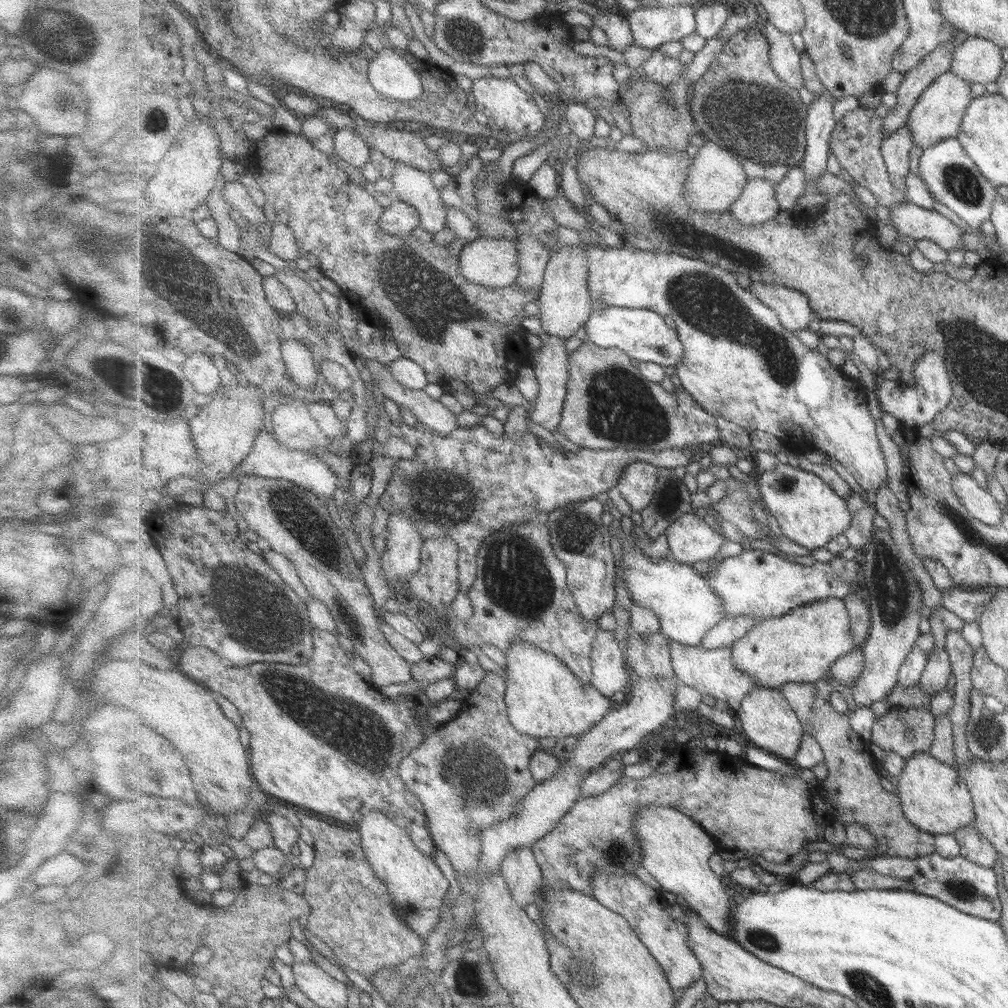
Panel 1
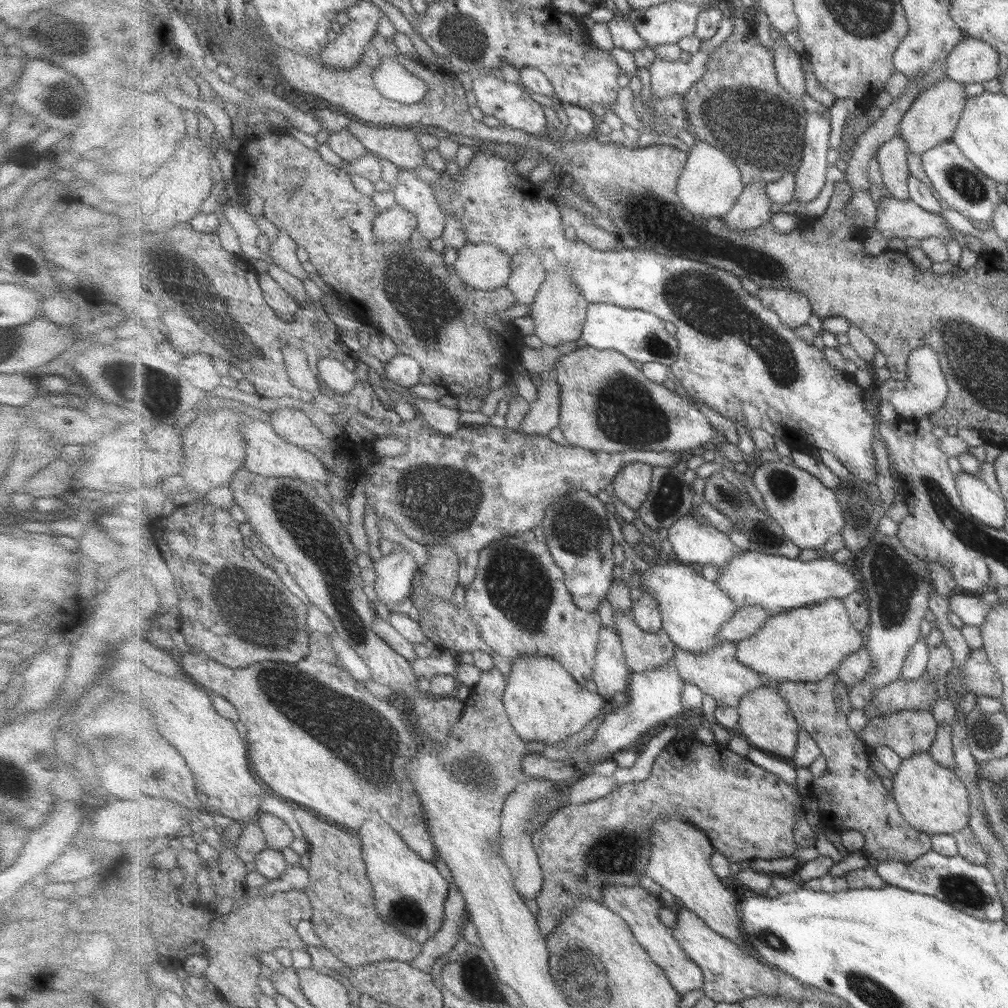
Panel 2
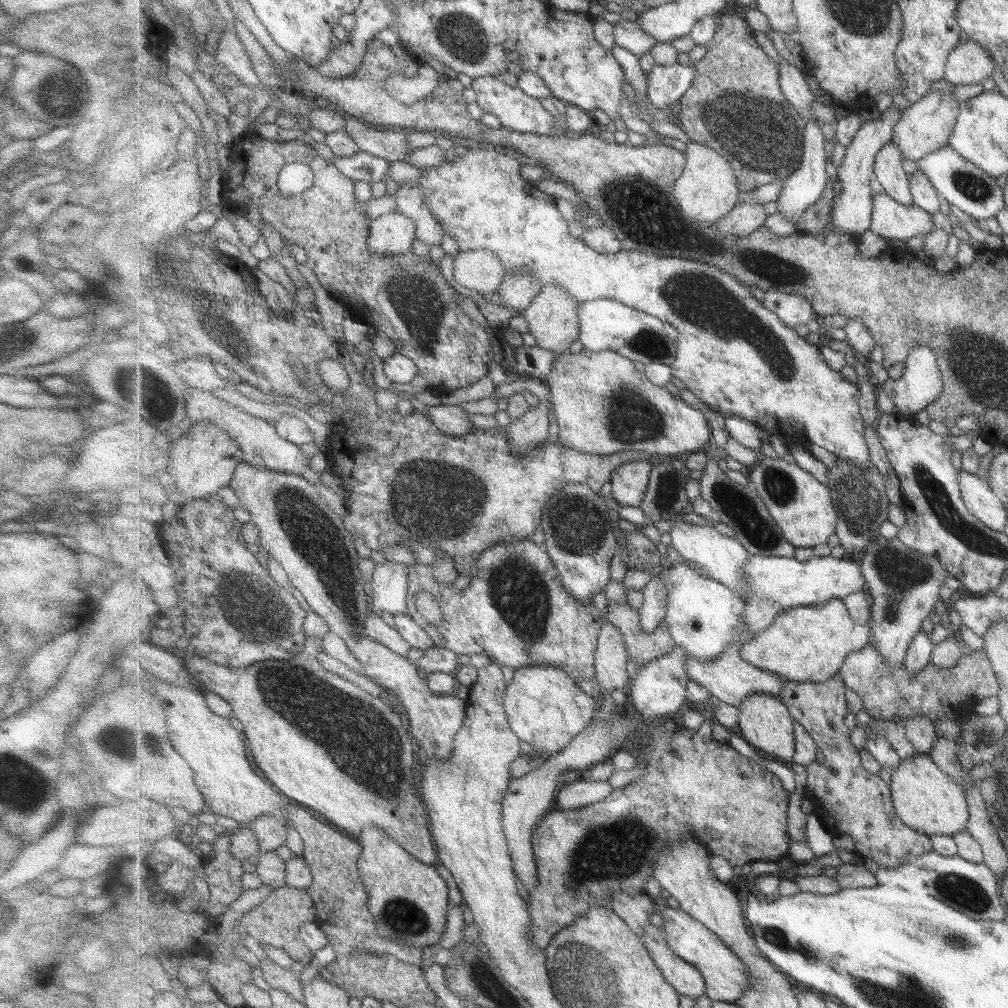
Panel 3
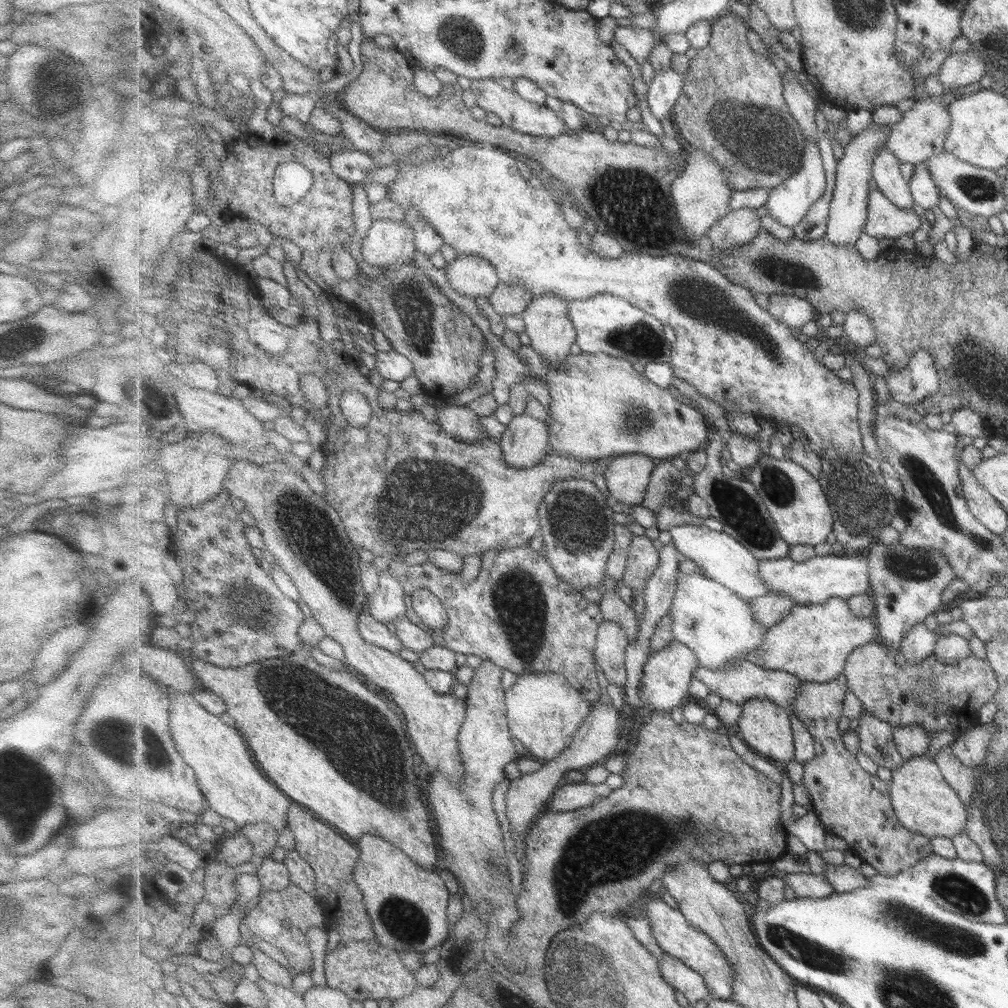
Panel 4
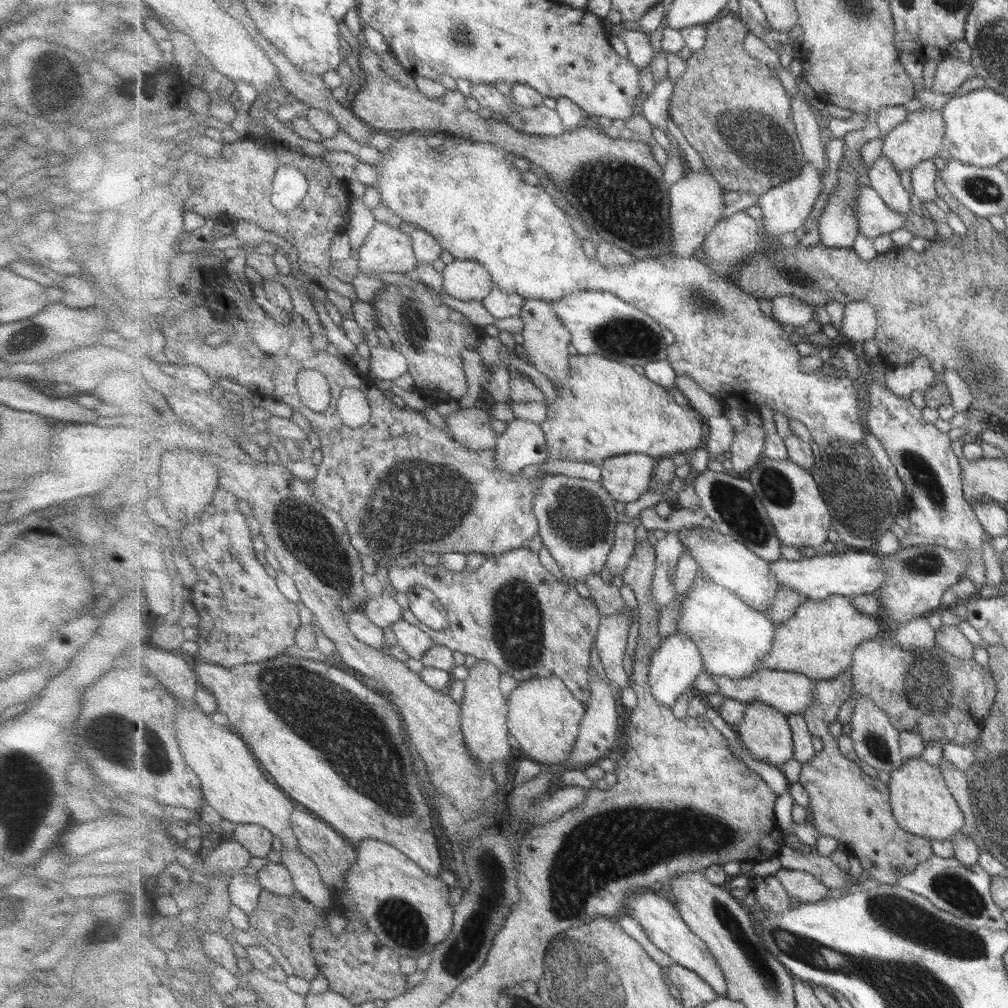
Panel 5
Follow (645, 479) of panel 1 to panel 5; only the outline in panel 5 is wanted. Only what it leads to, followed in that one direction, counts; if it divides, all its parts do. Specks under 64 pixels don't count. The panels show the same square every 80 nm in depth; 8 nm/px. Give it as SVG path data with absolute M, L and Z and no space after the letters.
M637 453L608 458L599 465L602 485L615 502L635 502L650 491L655 461L651 455Z

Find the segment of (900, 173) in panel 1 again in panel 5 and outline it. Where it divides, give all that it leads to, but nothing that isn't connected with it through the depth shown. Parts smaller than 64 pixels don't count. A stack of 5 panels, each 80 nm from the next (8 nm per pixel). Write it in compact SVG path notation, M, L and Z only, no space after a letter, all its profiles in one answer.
M881 154L868 171L868 180L892 210L907 215L912 211L911 192L901 184L901 174L892 160Z

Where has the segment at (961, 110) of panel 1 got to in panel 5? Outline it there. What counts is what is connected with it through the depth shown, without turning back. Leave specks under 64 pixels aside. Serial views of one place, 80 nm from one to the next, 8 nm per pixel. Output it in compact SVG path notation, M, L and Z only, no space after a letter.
M924 107L908 114L907 120L896 126L885 138L881 154L892 160L899 172L909 170L927 159L934 159L945 149L946 120L941 110Z

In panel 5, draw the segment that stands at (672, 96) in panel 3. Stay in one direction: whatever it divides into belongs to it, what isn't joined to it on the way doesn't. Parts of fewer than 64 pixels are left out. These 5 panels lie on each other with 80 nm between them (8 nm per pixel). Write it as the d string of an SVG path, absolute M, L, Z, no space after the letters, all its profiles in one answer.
M669 76L656 83L655 88L642 103L641 114L656 127L667 132L670 118L671 99L676 82Z

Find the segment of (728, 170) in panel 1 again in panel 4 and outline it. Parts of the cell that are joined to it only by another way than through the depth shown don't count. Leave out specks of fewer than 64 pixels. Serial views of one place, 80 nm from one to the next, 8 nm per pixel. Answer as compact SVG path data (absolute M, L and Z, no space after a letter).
M693 147L686 157L684 171L672 184L677 218L679 224L683 224L683 232L687 234L687 240L691 240L693 244L699 242L715 224L730 213L733 193L734 190L730 187L728 178L723 174L716 158L704 150Z

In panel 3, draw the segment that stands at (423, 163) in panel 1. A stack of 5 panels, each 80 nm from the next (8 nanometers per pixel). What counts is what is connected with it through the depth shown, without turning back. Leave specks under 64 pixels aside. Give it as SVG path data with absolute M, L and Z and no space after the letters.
M347 113L342 115L346 118L344 130L357 141L361 151L388 160L390 163L402 161L409 156L411 150L407 144L409 131L393 132L391 128L375 128L361 122L355 116Z

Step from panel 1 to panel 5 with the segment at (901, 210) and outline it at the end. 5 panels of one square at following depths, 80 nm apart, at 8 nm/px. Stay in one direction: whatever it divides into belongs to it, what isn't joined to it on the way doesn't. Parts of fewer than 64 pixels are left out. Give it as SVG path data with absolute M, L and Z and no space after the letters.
M865 184L860 186L855 211L859 218L860 234L872 240L905 229L907 225L905 214L892 210L873 187Z

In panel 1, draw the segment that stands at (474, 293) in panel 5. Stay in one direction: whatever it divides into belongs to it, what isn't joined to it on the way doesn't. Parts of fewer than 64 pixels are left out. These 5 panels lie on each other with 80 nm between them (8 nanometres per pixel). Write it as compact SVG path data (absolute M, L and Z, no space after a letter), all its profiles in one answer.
M478 238L465 245L459 256L463 276L473 284L506 288L519 277L519 254L513 242Z

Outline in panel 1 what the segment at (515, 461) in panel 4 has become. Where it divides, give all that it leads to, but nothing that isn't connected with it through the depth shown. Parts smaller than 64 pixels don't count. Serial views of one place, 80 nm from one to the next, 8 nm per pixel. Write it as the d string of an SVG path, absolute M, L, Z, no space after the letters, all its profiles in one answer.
M544 336L543 346L533 351L535 360L536 377L540 384L537 400L533 402L533 410L530 412L530 420L539 424L548 431L558 430L562 421L566 396L568 393L568 382L570 382L569 356L567 352L567 338L562 336Z

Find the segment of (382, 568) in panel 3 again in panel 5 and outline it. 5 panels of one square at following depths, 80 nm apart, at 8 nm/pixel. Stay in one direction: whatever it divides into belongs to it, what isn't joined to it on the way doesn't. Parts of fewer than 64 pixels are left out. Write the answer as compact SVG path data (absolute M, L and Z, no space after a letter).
M386 582L386 587L380 595L372 597L366 603L364 613L377 625L383 628L393 626L403 616L403 608L395 600L399 590Z

